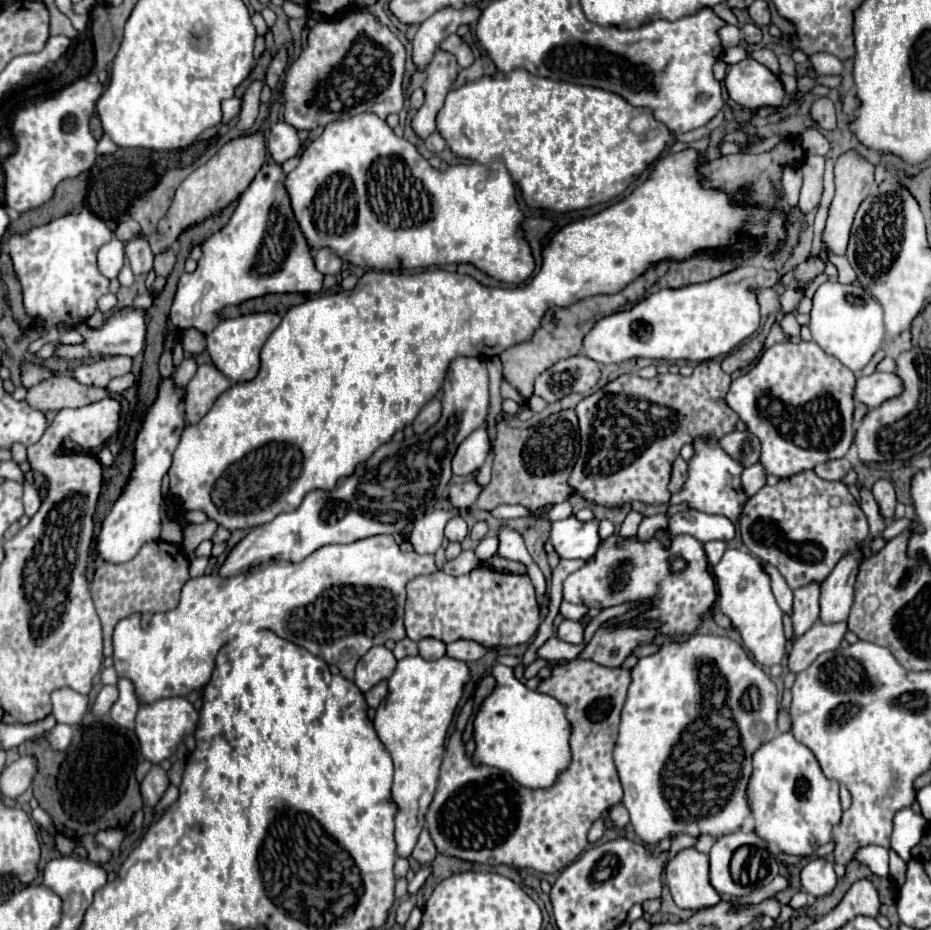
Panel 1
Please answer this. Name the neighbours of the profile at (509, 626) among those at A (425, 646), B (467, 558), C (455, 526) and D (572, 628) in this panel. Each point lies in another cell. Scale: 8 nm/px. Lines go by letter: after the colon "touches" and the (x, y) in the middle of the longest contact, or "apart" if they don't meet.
A: touches (433, 637)
B: touches (460, 575)
C: apart
D: apart

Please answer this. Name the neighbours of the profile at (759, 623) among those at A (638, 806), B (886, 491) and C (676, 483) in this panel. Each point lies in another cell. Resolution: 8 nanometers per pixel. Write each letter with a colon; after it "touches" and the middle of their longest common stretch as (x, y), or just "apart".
A: touches (752, 658)
B: apart
C: apart

